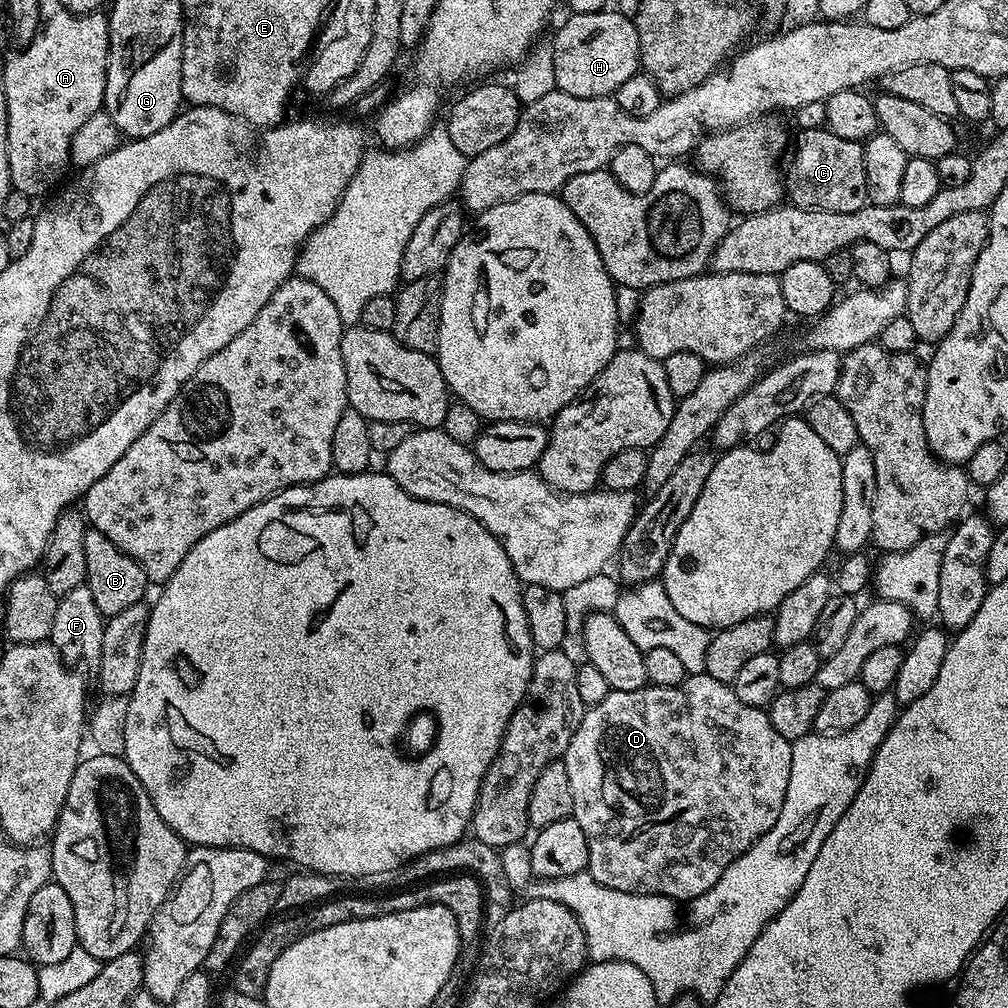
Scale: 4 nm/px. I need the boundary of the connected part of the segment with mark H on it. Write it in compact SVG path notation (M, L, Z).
M613 10L599 12L578 12L569 15L569 20L551 37L554 50L554 78L556 87L566 94L574 94L574 98L598 98L612 96L626 82L626 78L637 75L641 71L640 51L638 50L638 30L635 19L631 15L623 16Z

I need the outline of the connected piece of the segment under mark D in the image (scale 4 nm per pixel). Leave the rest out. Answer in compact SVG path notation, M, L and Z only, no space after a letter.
M689 674L678 686L645 686L638 690L609 691L602 702L591 705L585 711L562 757L566 774L570 774L570 794L574 798L572 816L578 826L582 826L582 834L586 834L588 843L586 871L602 886L639 896L668 896L672 900L687 902L706 894L706 890L710 890L710 886L722 878L722 870L726 870L734 858L750 850L750 846L754 846L754 842L758 842L758 838L762 838L762 834L766 834L766 830L778 822L778 814L782 814L782 802L786 802L786 782L790 782L792 745L793 741L782 738L782 734L774 730L765 709L746 706L746 702L741 702L738 694L734 694L731 684L718 682L718 678L710 678L707 674Z

